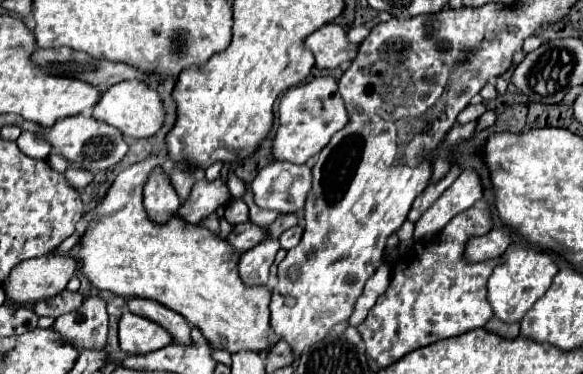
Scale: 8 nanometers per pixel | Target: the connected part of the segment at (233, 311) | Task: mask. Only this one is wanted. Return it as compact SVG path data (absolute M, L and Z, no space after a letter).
M151 154L151 156L147 156L145 160L141 160L141 162L133 164L133 166L129 166L127 170L123 170L123 172L117 176L117 180L113 182L113 186L109 188L107 196L105 196L101 202L97 202L95 210L91 210L91 212L85 214L85 220L89 222L89 228L87 228L87 232L85 232L85 236L83 236L81 244L79 244L79 248L73 250L73 256L75 256L77 262L81 264L83 274L85 274L85 276L91 280L91 284L97 286L99 290L109 290L109 292L119 294L119 296L123 296L123 298L149 298L149 300L155 300L155 302L159 302L159 304L163 304L163 306L175 310L175 312L181 314L191 326L195 326L195 328L201 330L203 338L211 344L211 348L223 348L223 350L227 350L229 354L235 354L235 352L241 352L241 350L251 350L251 352L265 352L265 350L271 350L271 348L275 346L275 342L269 340L271 326L269 326L269 308L267 308L267 304L271 302L271 300L269 300L269 298L271 298L271 296L269 296L271 292L267 290L267 286L247 286L247 284L241 280L239 270L237 270L237 264L239 264L239 256L241 256L241 254L237 254L237 250L233 250L233 248L229 246L229 242L221 240L219 236L215 236L215 234L209 232L207 228L203 228L203 226L187 226L179 216L173 216L165 226L159 226L159 224L149 222L149 218L147 218L145 210L143 210L143 186L145 186L145 182L147 182L149 174L153 172L153 168L157 168L157 166L159 166L165 174L169 174L169 176L173 174L173 168L169 168L169 166L179 166L179 178L203 178L203 176L205 176L201 168L189 170L189 164L187 164L185 160L173 160L173 158L169 158L167 154Z

